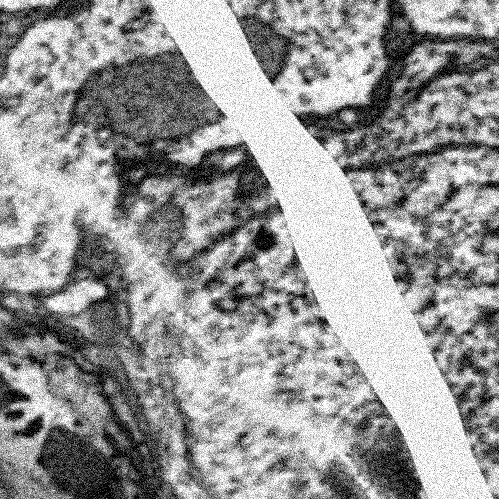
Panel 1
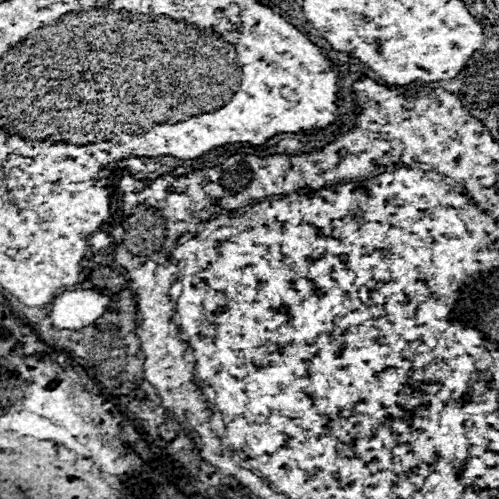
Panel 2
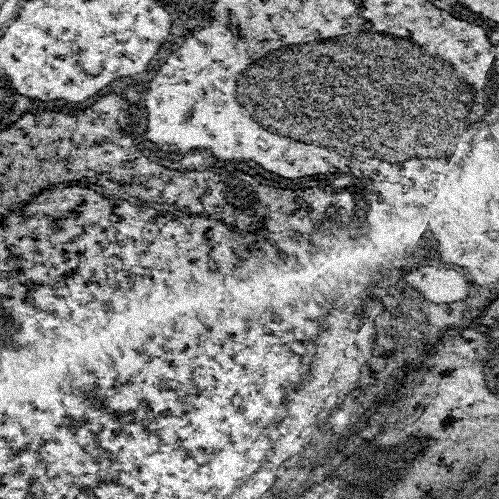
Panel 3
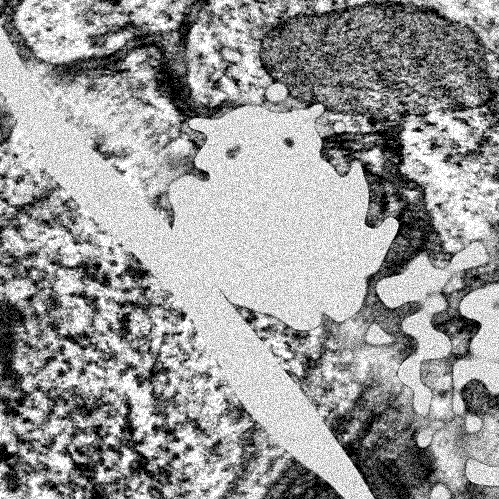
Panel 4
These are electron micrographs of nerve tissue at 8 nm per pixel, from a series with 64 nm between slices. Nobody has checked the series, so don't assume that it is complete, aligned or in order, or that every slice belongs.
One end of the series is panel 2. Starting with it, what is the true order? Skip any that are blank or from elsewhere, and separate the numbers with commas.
2, 3, 4, 1

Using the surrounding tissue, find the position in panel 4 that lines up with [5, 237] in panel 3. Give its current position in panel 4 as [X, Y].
[18, 237]

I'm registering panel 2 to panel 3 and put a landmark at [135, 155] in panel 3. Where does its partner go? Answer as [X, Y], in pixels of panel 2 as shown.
[343, 135]

